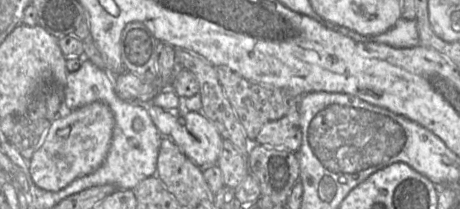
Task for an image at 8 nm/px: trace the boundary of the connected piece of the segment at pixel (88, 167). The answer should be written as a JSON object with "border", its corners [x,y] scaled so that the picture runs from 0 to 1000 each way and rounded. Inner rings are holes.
{"border":[[[207,483],[122,560],[98,636],[89,699],[63,766],[65,837],[80,895],[130,914],[167,852],[209,818],[239,708],[250,574],[237,507]]]}

